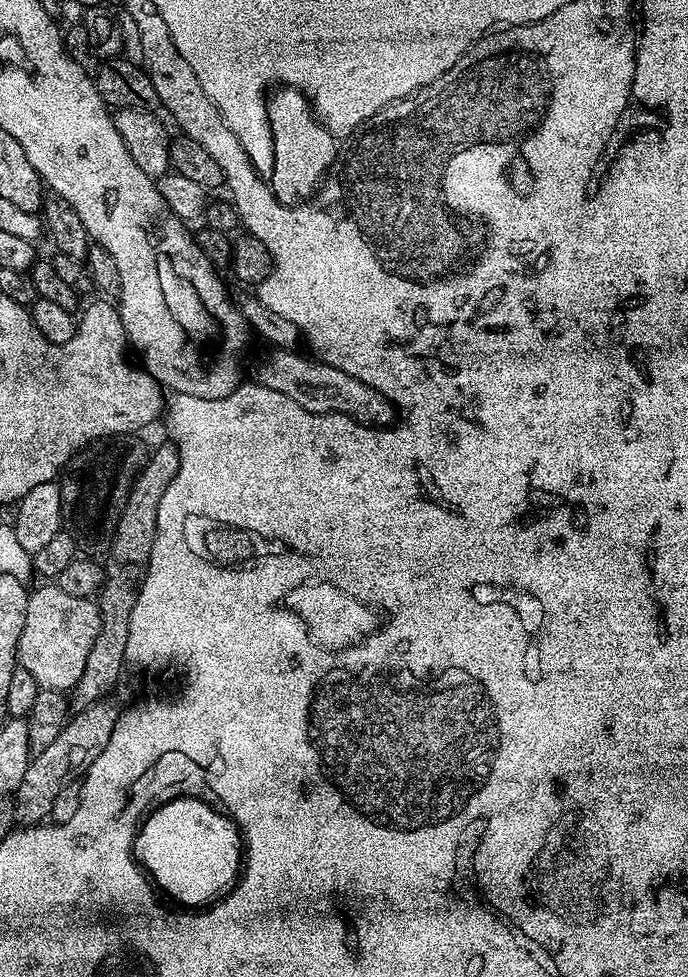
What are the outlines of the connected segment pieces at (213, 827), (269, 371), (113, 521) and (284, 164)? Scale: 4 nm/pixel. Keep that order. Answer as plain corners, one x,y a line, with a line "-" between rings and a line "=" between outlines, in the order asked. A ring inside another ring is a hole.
172,800
157,812
149,811
132,841
132,852
136,863
151,877
155,887
161,893
169,892
180,906
211,905
237,883
242,872
242,837
235,823
223,811
215,812
200,800
=
273,347
268,351
270,352
257,362
251,379
295,406
301,413
313,412
316,415
313,417
328,418
331,417
328,415
333,412
336,415
333,417
347,418
357,425
367,424
373,428
383,428
389,423
390,401
366,382
325,364
311,355
299,356
300,352
296,350
=
105,438
103,440
97,440
91,446
79,451
71,460
68,461
66,471
59,477
58,483
60,485
60,509
62,510
62,524
63,527
69,532
74,538
77,549
86,551
88,554
96,554
92,552
100,552
100,554
107,553
108,549
112,546
112,538
116,535
116,527
120,521
120,515
122,510
126,506
128,501
128,495
132,489
132,484
136,481
136,477
139,476
142,466
142,457
144,457
144,447
142,442
138,438
=
280,88
268,100
270,130
274,134
274,162
270,173
272,193
284,204
291,205
313,195
331,169
338,151
335,141
311,125
312,116
301,110
301,104
300,95
294,88

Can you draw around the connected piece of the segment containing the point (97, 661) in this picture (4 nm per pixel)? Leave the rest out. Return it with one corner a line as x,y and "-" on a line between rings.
116,576
118,584
110,584
110,590
99,590
100,629
94,646
90,646
90,655
86,657
86,670
78,678
75,688
71,689
70,700
77,709
90,708
99,704
104,695
116,684
120,676
120,667
126,664
126,642
130,638
130,618
134,610
135,598
132,596
132,580
128,576

